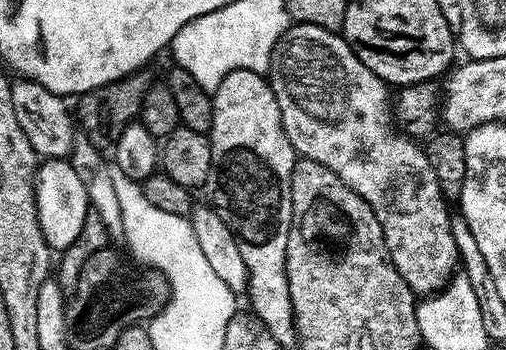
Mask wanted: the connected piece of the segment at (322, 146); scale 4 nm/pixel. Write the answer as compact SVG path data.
M297 22L291 23L290 27L286 29L286 33L276 42L274 53L270 56L268 79L272 90L276 94L276 102L280 106L282 128L286 132L288 142L294 147L295 153L299 157L312 162L320 162L320 166L328 166L328 170L332 170L332 174L336 174L336 178L340 178L340 182L347 184L356 195L364 198L364 202L368 202L368 206L374 211L376 218L380 222L386 245L390 251L390 261L394 263L396 270L400 270L400 278L404 278L404 282L408 282L410 289L422 298L432 296L435 292L445 288L446 284L460 268L458 247L452 238L452 226L450 225L452 213L446 209L448 200L443 195L435 171L429 165L425 147L417 139L407 135L405 131L402 131L402 133L394 129L396 116L392 111L392 96L386 93L389 92L387 84L376 74L372 74L372 70L368 70L368 66L364 66L364 62L360 62L360 58L356 58L356 54L350 49L350 43L343 40L338 32L330 32L327 28L321 28L315 24L300 24Z

